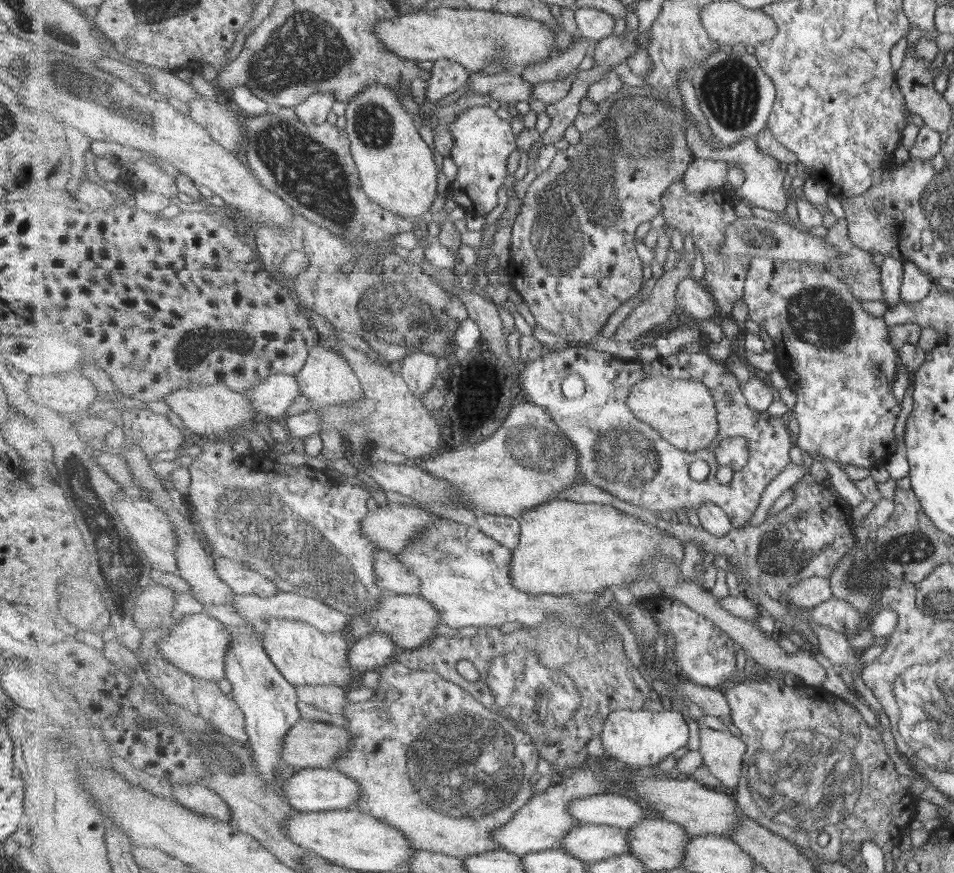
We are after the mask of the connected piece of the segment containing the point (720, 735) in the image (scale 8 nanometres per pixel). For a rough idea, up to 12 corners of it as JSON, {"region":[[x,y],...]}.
{"region":[[716,716],[697,719],[704,765],[737,789],[747,742]]}

